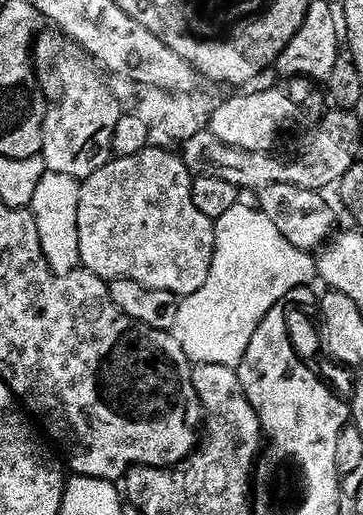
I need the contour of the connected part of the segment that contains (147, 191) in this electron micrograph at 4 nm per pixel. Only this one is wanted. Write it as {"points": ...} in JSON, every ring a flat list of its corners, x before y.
{"points":[[149,146,143,149,143,153,135,153,135,157,110,158,103,169,91,173,81,183,79,193,79,253,81,254,81,267,86,271,95,273,100,279,112,281,115,279,130,279,139,281,139,285,147,285,151,289,163,289,167,293,175,293,178,297,184,297,203,289,203,281,211,273,211,261,213,260,213,250,215,249,215,233,213,232,214,220,208,219,199,209,195,209,195,201,191,197,194,176,187,169,184,158,180,154,163,147]]}

